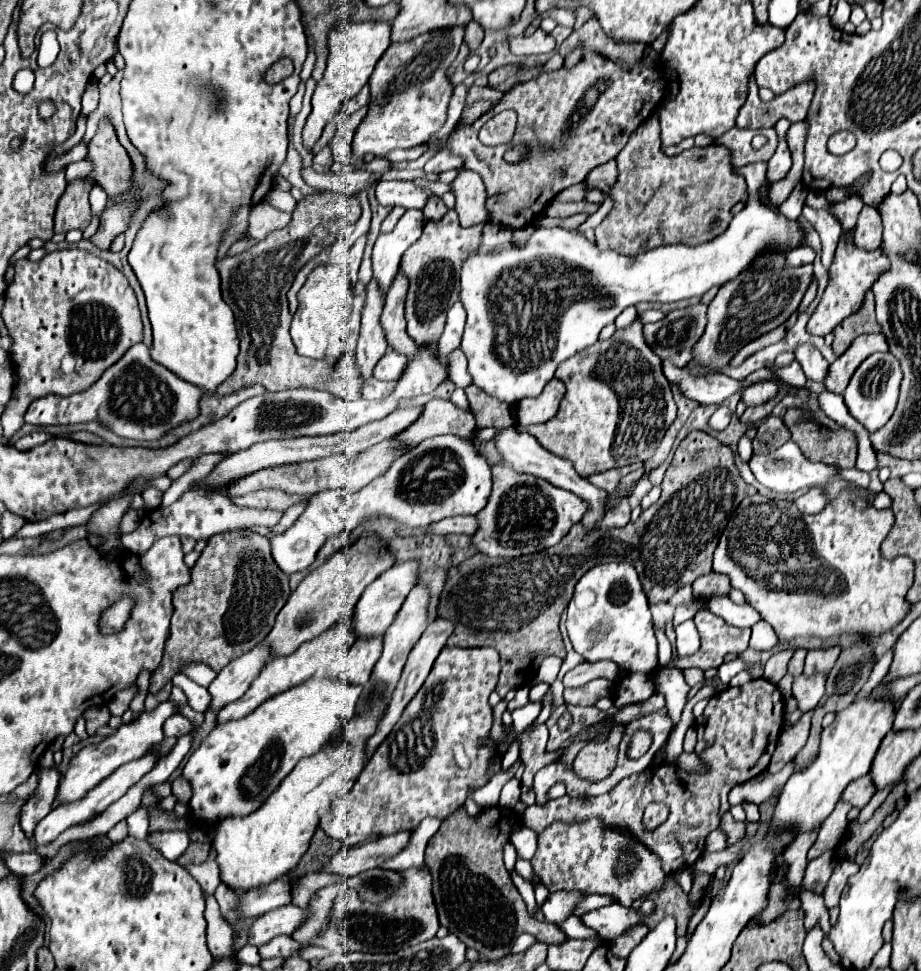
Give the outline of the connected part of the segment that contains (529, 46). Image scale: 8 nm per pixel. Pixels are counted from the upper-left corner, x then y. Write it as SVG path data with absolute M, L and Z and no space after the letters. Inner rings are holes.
M538 28L532 36L512 38L512 40L510 40L510 50L512 50L514 54L518 54L518 56L550 52L550 50L554 50L554 38Z

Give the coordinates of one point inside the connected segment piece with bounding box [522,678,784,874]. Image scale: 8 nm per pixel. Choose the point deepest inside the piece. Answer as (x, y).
(737, 733)

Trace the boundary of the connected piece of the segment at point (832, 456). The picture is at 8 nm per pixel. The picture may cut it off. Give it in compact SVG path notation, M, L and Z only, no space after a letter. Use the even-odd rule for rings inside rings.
M788 410L784 424L792 434L792 440L800 446L804 456L812 462L838 464L840 468L852 468L856 464L856 434L850 430L834 430L830 438L818 434L818 422L804 410Z

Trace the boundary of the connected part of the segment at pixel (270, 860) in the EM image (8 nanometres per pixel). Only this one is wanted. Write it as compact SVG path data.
M386 702L374 704L368 710L358 708L356 716L344 724L344 742L324 746L316 756L302 758L284 778L280 788L264 802L264 806L250 816L226 818L216 826L212 844L216 850L216 862L220 866L220 880L232 892L244 894L252 888L262 888L264 884L270 884L296 868L318 826L318 812L326 810L342 790L350 790L366 766L364 746L374 734L384 708Z

